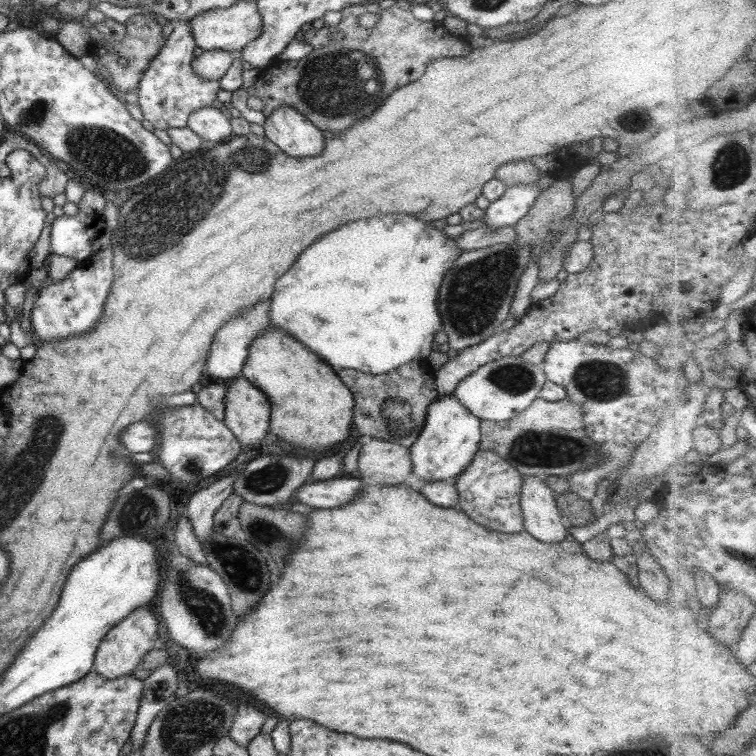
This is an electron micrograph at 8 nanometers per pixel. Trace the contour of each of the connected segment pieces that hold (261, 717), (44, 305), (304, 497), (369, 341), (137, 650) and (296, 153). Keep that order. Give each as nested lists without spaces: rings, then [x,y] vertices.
[[[240,704],[240,706],[234,716],[229,737],[247,748],[248,743],[261,733],[260,729],[268,717],[258,708],[244,708],[244,706],[252,706],[252,704]]]
[[[112,246],[100,250],[96,255],[81,262],[70,274],[67,274],[57,283],[48,282],[41,288],[36,297],[35,305],[30,310],[30,326],[34,334],[34,339],[38,344],[50,342],[51,340],[64,339],[67,336],[86,334],[90,332],[103,315],[103,310],[109,297],[114,282],[114,267]]]
[[[335,477],[318,482],[306,482],[298,489],[298,500],[316,509],[332,509],[350,504],[365,485],[353,477]]]
[[[392,214],[386,218],[370,218],[370,220],[358,220],[352,224],[346,224],[318,242],[314,242],[310,248],[302,252],[298,262],[285,272],[275,283],[274,292],[269,302],[269,315],[271,326],[285,330],[290,336],[293,336],[298,342],[301,342],[311,352],[317,354],[328,366],[334,370],[354,369],[366,374],[384,374],[402,366],[410,359],[425,361],[427,356],[432,352],[434,344],[434,334],[441,330],[440,314],[436,306],[438,298],[438,289],[441,287],[442,278],[452,268],[454,262],[460,258],[460,249],[458,242],[443,233],[443,230],[432,228],[422,220],[416,220],[412,216],[402,216],[402,214]]]
[[[138,607],[134,613],[128,615],[102,639],[94,658],[93,669],[104,678],[116,680],[122,676],[132,674],[146,654],[153,649],[164,647],[164,642],[158,635],[158,620],[155,618],[152,607]]]
[[[294,107],[276,108],[264,122],[265,138],[292,158],[322,154],[326,139],[322,132]]]

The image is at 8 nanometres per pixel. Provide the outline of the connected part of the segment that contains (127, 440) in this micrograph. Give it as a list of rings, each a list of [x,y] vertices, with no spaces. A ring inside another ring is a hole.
[[[152,420],[136,421],[130,424],[122,434],[120,442],[126,451],[132,456],[136,452],[151,452],[156,450],[159,443],[159,432]]]

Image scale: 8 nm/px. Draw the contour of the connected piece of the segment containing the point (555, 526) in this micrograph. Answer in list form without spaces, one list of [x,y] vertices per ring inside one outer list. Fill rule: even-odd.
[[[524,478],[519,503],[528,534],[542,542],[566,545],[567,523],[559,513],[556,493],[545,480]]]

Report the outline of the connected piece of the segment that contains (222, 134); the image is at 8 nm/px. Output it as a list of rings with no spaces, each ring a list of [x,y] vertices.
[[[202,107],[192,112],[186,126],[204,141],[220,144],[233,137],[230,118],[215,107]]]

